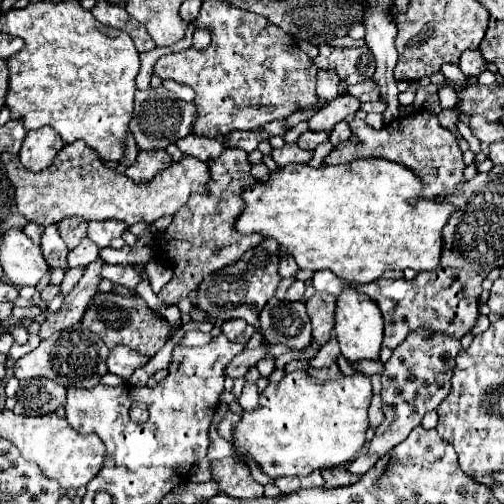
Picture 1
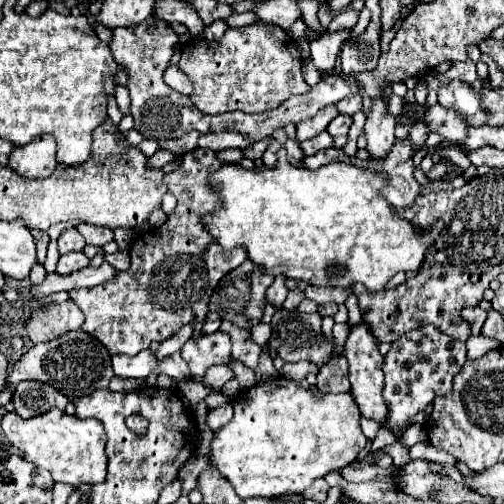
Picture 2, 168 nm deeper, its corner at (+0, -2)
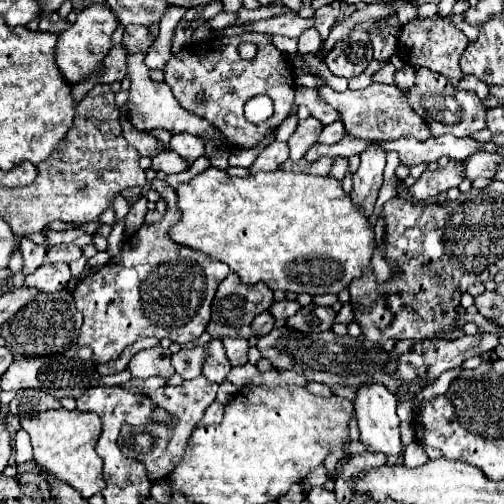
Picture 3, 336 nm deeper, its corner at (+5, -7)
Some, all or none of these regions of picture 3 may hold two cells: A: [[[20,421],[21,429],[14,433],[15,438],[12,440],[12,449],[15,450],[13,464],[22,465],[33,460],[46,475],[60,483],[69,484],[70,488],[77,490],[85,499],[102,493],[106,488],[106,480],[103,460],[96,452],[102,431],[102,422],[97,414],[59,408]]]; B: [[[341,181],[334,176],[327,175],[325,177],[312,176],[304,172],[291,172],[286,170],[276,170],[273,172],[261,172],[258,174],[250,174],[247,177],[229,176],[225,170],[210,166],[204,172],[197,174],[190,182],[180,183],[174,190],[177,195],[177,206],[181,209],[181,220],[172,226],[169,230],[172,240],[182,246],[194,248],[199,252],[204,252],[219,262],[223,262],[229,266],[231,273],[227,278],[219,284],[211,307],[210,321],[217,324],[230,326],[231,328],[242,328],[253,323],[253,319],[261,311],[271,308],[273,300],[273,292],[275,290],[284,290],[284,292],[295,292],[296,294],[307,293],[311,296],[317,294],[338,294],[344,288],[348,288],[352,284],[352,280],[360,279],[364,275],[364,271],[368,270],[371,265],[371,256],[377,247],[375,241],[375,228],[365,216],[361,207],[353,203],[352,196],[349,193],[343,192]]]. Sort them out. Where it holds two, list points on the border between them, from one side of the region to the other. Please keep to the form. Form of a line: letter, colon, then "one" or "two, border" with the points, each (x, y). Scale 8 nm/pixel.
A: two, border (21, 428), (29, 437), (33, 459)
B: two, border (232, 270), (245, 283), (260, 281), (273, 291)

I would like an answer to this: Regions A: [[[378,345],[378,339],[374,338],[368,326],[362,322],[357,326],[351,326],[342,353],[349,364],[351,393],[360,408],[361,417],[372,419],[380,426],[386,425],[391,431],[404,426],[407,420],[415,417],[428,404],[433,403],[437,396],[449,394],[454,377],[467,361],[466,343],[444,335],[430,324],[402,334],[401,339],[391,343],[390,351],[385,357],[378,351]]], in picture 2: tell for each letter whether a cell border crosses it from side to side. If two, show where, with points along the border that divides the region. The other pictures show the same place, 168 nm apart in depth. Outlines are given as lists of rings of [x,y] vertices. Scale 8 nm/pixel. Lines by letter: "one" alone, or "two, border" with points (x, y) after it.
A: two, border (384, 357), (381, 366), (384, 378), (382, 397), (388, 411), (386, 424)

